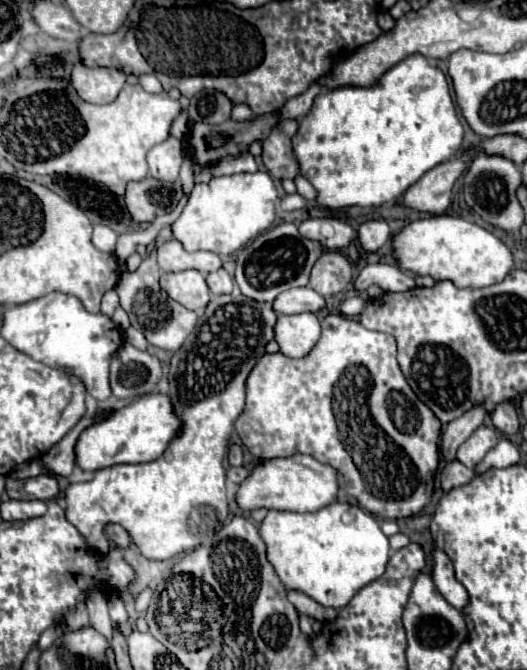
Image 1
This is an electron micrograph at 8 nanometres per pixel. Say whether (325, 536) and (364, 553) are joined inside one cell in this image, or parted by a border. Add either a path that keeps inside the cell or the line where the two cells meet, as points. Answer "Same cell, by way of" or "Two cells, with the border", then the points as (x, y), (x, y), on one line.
Same cell, by way of (366, 550)

